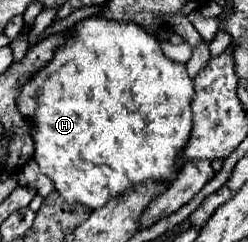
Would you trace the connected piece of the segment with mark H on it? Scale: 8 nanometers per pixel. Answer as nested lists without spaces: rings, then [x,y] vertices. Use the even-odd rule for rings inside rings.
[[[88,17],[80,23],[76,23],[72,37],[68,39],[66,47],[60,47],[54,53],[54,59],[42,67],[32,79],[30,83],[26,83],[26,87],[22,87],[20,91],[20,111],[22,115],[30,117],[36,123],[34,129],[34,159],[40,165],[40,171],[50,177],[56,185],[56,191],[68,201],[68,203],[80,203],[86,205],[90,209],[98,209],[104,203],[108,203],[112,197],[124,195],[126,191],[130,191],[136,185],[142,185],[146,181],[156,181],[156,183],[170,183],[176,179],[180,165],[184,163],[184,149],[186,143],[190,139],[190,129],[192,129],[192,113],[190,113],[190,103],[194,99],[194,83],[188,77],[184,65],[180,63],[172,63],[168,57],[164,57],[160,43],[154,35],[146,35],[146,31],[142,31],[142,27],[138,27],[136,23],[106,23],[104,19],[98,17]]]

